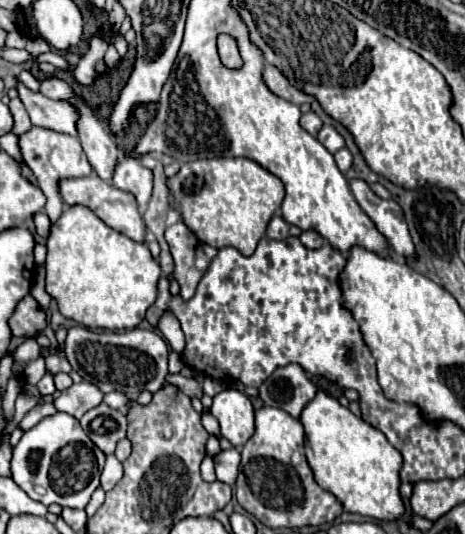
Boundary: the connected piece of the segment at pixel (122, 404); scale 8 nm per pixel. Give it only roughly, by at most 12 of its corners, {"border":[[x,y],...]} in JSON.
{"border":[[124,393],[104,395],[104,403],[122,413],[128,411],[128,397]]}

